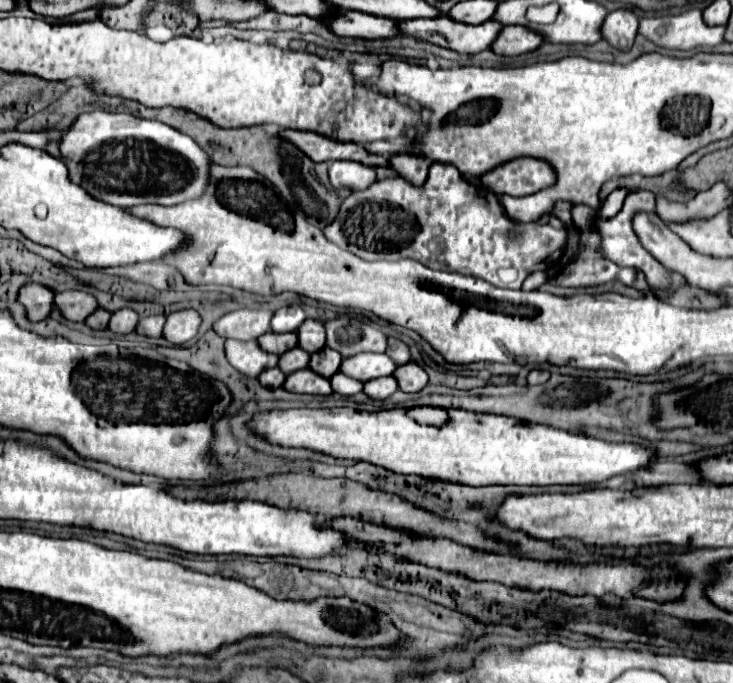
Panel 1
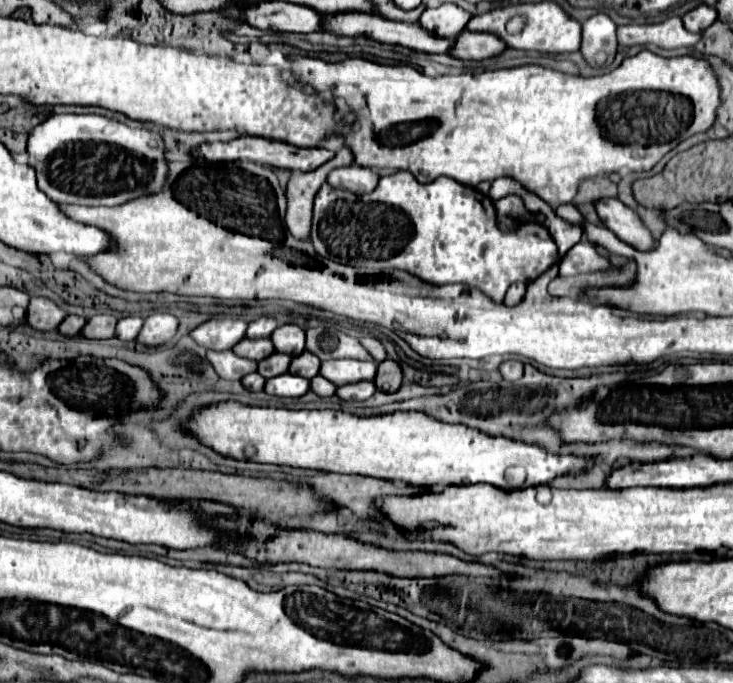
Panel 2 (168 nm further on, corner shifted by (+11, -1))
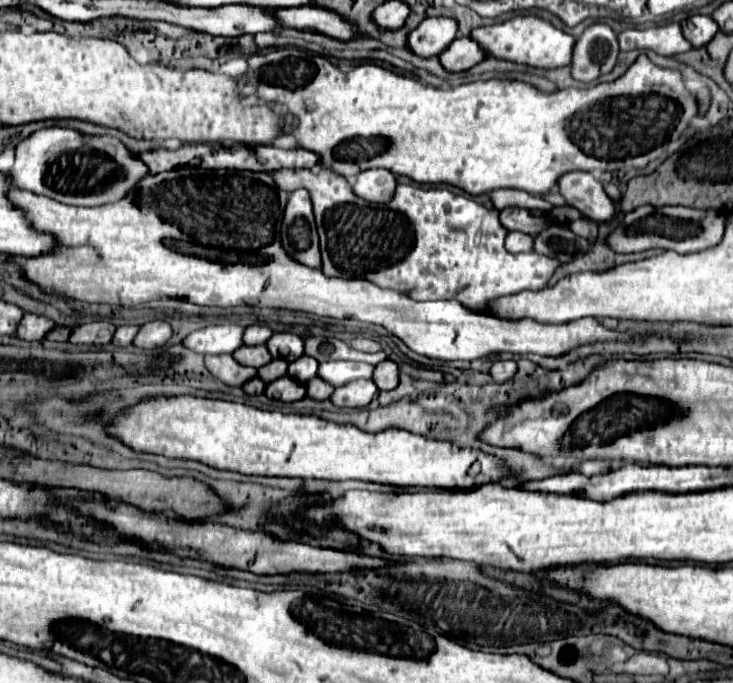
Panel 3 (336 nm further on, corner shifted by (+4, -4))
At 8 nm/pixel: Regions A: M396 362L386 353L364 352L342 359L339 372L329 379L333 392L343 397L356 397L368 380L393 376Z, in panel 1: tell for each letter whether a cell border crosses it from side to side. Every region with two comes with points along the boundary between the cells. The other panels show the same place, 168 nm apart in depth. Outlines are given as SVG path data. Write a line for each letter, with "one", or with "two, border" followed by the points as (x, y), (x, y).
A: two, border (339, 372), (341, 371), (359, 379), (363, 383)

